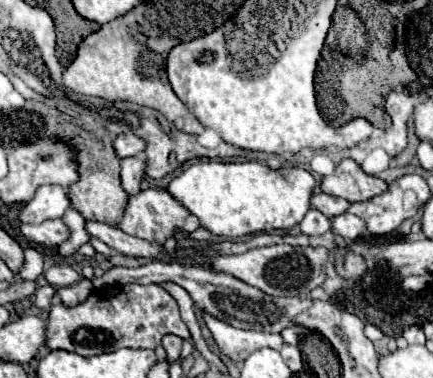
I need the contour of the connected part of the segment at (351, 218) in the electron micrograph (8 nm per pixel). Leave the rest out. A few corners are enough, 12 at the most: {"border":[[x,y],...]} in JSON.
{"border":[[341,213],[331,219],[331,231],[345,241],[365,233],[357,215]]}

